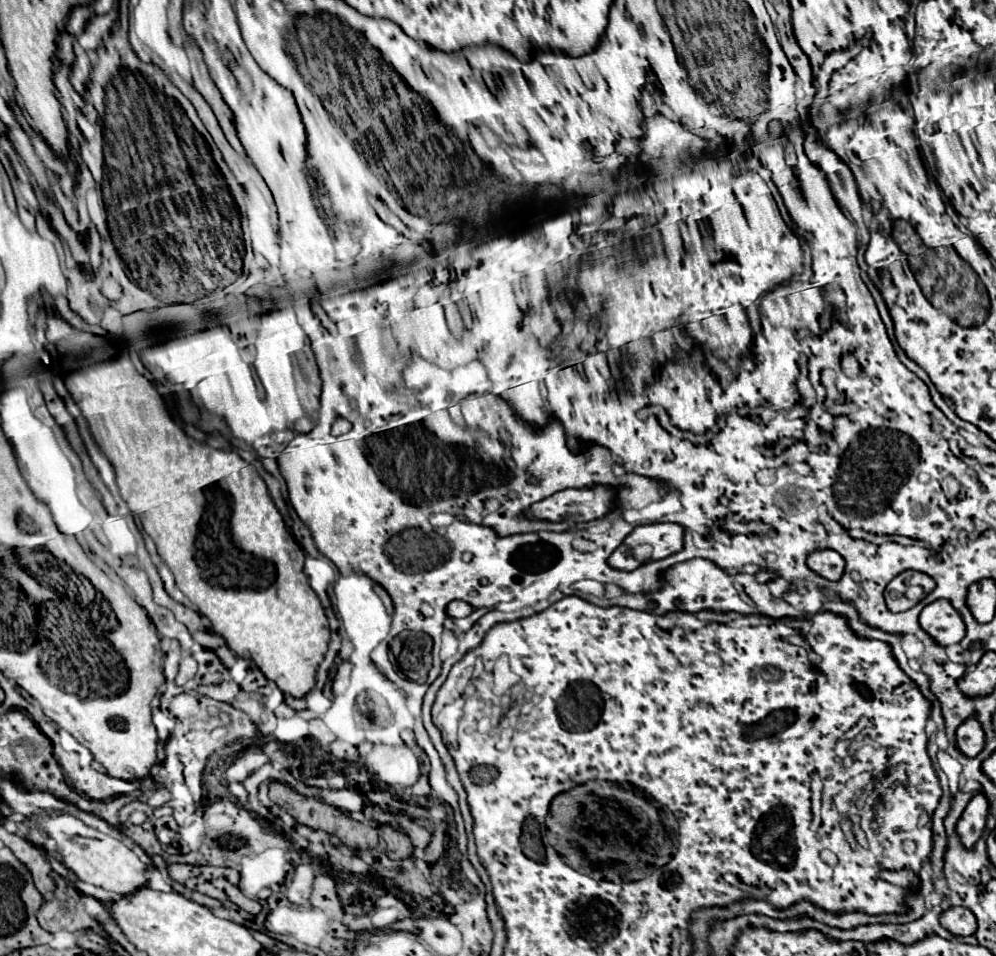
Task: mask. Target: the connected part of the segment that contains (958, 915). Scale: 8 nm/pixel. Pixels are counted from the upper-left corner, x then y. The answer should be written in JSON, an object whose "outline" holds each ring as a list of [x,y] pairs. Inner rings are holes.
{"outline":[[[949,907],[941,913],[939,923],[953,935],[971,935],[977,929],[975,915],[967,907]]]}

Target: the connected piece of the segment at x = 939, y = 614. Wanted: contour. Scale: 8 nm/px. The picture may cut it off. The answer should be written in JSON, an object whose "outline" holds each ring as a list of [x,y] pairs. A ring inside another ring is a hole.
{"outline":[[[945,599],[927,605],[919,615],[919,625],[941,647],[955,645],[965,637],[965,625],[961,623],[961,617]]]}

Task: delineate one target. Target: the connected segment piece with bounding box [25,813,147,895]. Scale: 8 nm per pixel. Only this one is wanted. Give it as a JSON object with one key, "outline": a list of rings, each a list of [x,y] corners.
{"outline":[[[63,813],[63,815],[27,815],[25,823],[29,829],[35,829],[37,833],[45,835],[47,839],[55,841],[57,853],[61,853],[61,863],[77,875],[77,879],[103,887],[107,891],[115,891],[121,895],[129,895],[141,887],[145,887],[145,865],[139,861],[139,857],[125,847],[121,841],[87,827],[81,819]]]}

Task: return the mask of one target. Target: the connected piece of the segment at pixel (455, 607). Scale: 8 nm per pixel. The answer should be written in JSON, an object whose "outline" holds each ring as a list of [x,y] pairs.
{"outline":[[[451,601],[449,605],[447,605],[447,615],[449,617],[453,617],[453,619],[459,619],[459,617],[467,617],[473,609],[465,603],[465,601]]]}

